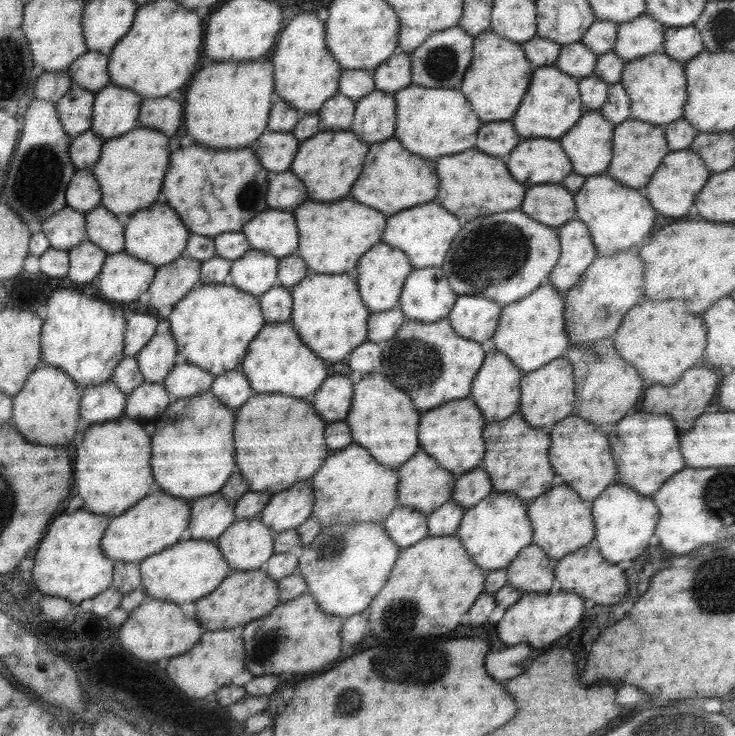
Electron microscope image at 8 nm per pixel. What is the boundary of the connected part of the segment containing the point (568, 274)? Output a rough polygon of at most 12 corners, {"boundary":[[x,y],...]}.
{"boundary":[[574,218],[556,229],[560,256],[546,282],[564,294],[598,252]]}

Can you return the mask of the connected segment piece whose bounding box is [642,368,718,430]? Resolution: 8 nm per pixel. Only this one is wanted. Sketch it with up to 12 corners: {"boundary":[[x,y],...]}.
{"boundary":[[690,368],[674,386],[652,386],[642,408],[689,430],[710,404],[718,378]]}

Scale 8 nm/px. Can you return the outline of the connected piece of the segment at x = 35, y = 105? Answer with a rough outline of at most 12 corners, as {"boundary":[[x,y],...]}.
{"boundary":[[34,99],[2,198],[28,224],[67,204],[76,168],[57,104]]}

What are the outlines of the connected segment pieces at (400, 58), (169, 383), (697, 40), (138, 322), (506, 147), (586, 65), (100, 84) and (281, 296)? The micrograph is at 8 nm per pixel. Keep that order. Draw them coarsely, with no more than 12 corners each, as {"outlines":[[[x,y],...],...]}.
{"outlines":[[[395,51],[373,73],[375,90],[411,85],[411,56]],[[175,365],[162,384],[172,400],[209,391],[215,378]],[[694,26],[667,27],[662,52],[685,66],[705,50]],[[149,312],[128,314],[126,357],[136,357],[156,334],[159,320]],[[510,122],[480,128],[476,148],[496,158],[520,142]],[[581,42],[561,45],[554,66],[579,81],[599,55]],[[86,51],[68,68],[96,93],[110,84],[109,55]],[[275,285],[260,298],[265,324],[289,321],[291,289]]]}

